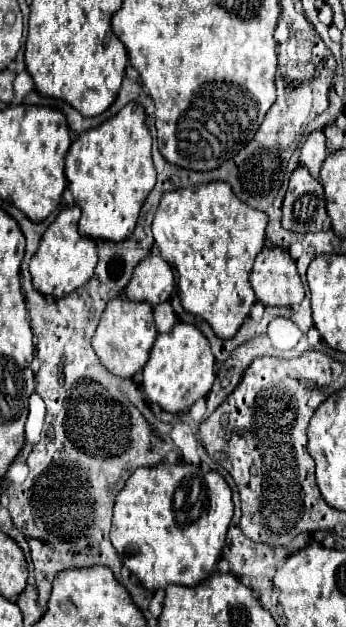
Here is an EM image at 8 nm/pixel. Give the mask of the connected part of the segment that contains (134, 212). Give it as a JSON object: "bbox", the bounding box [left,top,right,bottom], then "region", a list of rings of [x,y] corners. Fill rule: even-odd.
{"bbox":[66,102,156,240],"region":[[[138,102],[126,104],[114,118],[82,132],[72,142],[66,154],[66,180],[74,202],[82,208],[78,222],[82,236],[126,240],[134,232],[142,204],[156,184],[150,148],[152,138],[146,126],[146,112]]]}

